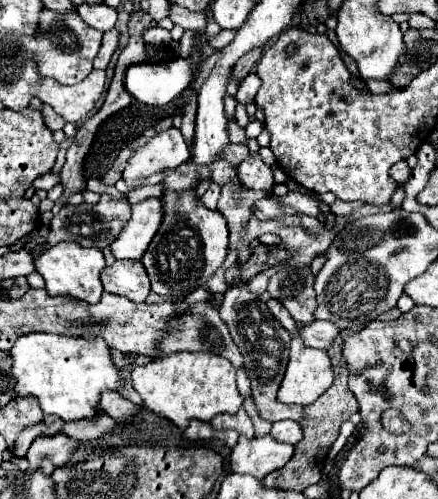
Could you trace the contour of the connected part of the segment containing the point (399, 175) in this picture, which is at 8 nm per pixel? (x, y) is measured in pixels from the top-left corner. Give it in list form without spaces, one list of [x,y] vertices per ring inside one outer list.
[[[397,162],[391,166],[391,178],[393,178],[398,184],[403,185],[409,179],[411,175],[411,168],[407,166],[407,162]]]

